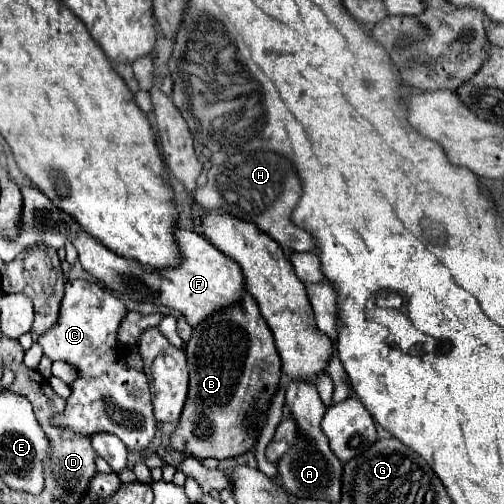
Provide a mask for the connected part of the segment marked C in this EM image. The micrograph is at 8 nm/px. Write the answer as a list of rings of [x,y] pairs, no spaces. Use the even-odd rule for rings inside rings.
[[[83,279],[67,281],[59,319],[51,331],[47,331],[37,341],[43,347],[45,357],[51,361],[71,363],[78,370],[77,378],[70,384],[71,394],[65,411],[53,421],[61,427],[85,433],[87,437],[99,431],[115,433],[127,445],[127,449],[145,449],[155,435],[155,417],[147,375],[143,371],[129,369],[125,365],[123,349],[117,345],[117,329],[125,315],[125,303],[111,291]],[[115,411],[121,411],[121,421],[113,419]]]

